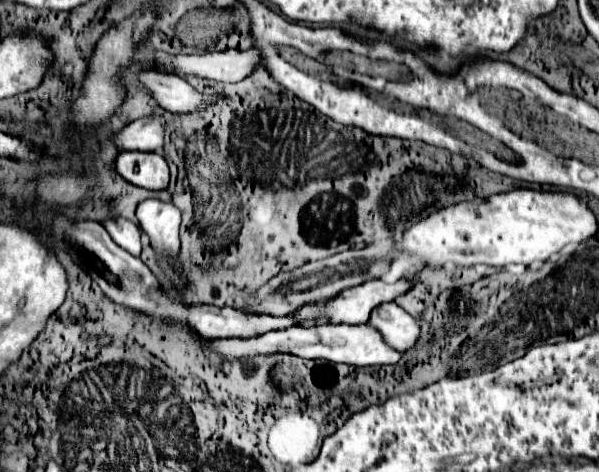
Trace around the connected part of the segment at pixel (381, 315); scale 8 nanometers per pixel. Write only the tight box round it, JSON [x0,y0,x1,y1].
[369,303,417,351]

